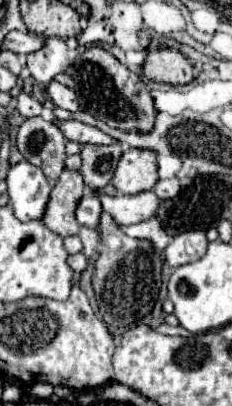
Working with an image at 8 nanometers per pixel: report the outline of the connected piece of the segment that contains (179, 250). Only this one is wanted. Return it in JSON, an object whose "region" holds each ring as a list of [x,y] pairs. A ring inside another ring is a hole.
{"region":[[[185,231],[179,233],[165,249],[165,261],[171,267],[179,267],[191,261],[201,259],[207,253],[207,237],[205,231]]]}

